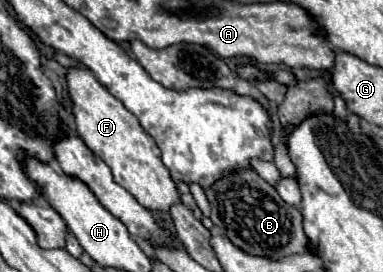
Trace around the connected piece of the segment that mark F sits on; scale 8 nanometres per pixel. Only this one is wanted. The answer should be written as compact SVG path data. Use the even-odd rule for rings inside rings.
M69 68L67 74L69 94L73 100L73 116L77 132L87 148L93 150L113 172L113 180L131 192L141 206L151 212L169 212L173 204L181 202L179 190L171 180L169 170L161 162L161 152L155 140L143 130L137 116L131 114L121 100L109 94L109 90L93 76L91 70Z

